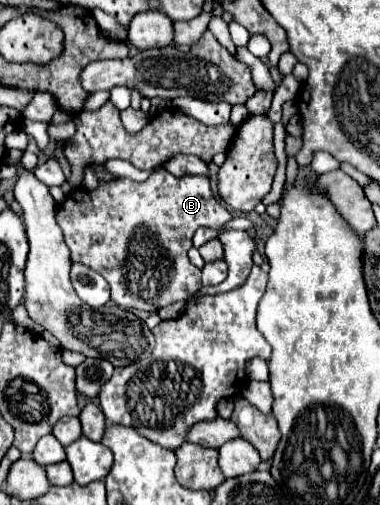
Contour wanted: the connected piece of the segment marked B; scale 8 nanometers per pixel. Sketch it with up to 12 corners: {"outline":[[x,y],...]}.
{"outline":[[157,168],[73,190],[57,224],[121,308],[201,288],[187,258],[229,210]]}

